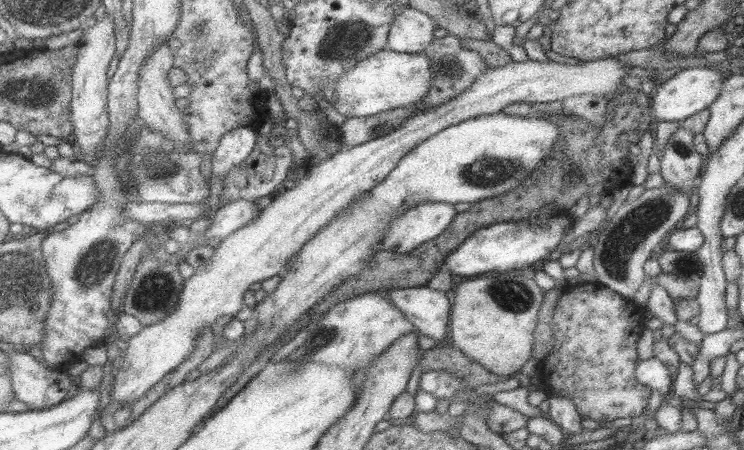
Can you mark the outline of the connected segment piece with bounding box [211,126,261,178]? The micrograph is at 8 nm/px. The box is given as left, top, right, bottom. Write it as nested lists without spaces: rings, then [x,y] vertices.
[[[240,126],[227,133],[211,158],[211,170],[220,178],[239,166],[255,150],[260,131],[256,126]]]

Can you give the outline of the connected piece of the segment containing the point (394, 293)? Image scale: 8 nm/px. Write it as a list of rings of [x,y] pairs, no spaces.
[[[429,285],[390,289],[387,291],[387,298],[391,298],[391,300],[395,302],[395,306],[397,306],[400,311],[405,312],[407,318],[410,318],[413,325],[417,328],[417,331],[431,339],[443,341],[443,345],[441,346],[438,343],[437,348],[443,348],[449,345],[449,337],[445,339],[445,334],[447,335],[447,324],[450,322],[452,316],[453,304],[451,304],[451,300],[447,299],[445,291]]]

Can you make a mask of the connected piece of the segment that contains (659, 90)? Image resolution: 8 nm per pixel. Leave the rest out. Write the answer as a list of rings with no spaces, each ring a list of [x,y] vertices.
[[[714,66],[681,69],[669,79],[658,82],[650,95],[649,109],[652,111],[652,119],[656,122],[667,120],[679,123],[688,116],[709,108],[711,102],[719,95],[724,79],[725,76],[721,76],[719,68]]]

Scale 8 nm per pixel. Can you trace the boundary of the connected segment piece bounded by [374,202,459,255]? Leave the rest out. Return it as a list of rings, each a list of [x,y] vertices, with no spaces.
[[[423,202],[390,221],[390,226],[374,252],[410,254],[446,233],[458,217],[457,208],[447,202]]]

